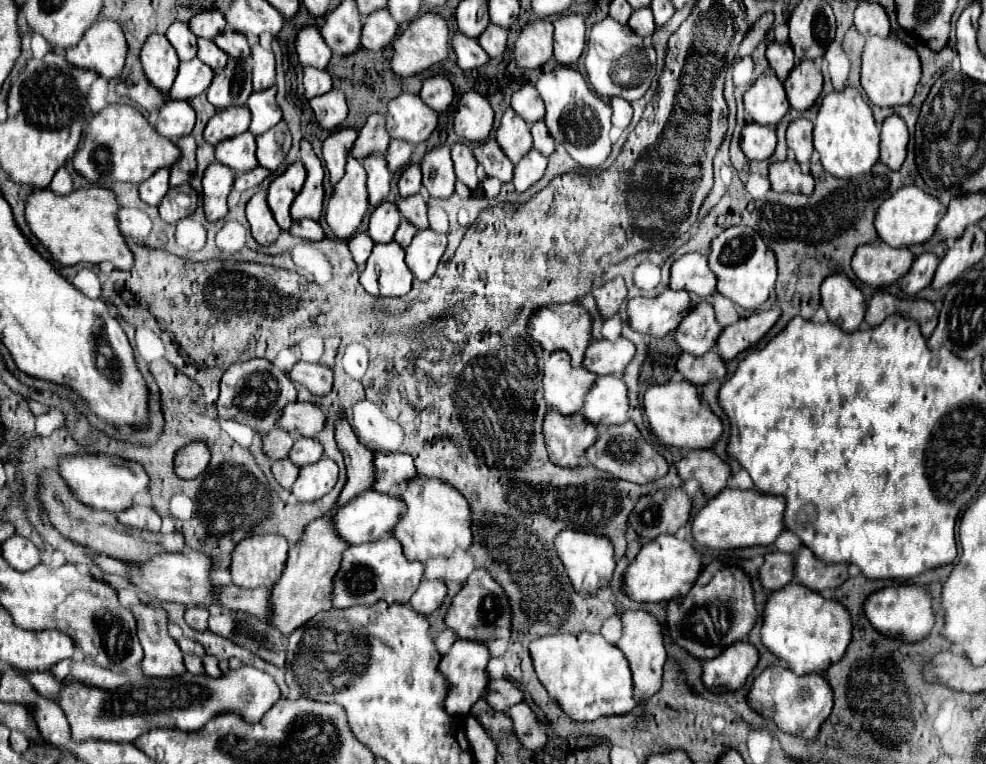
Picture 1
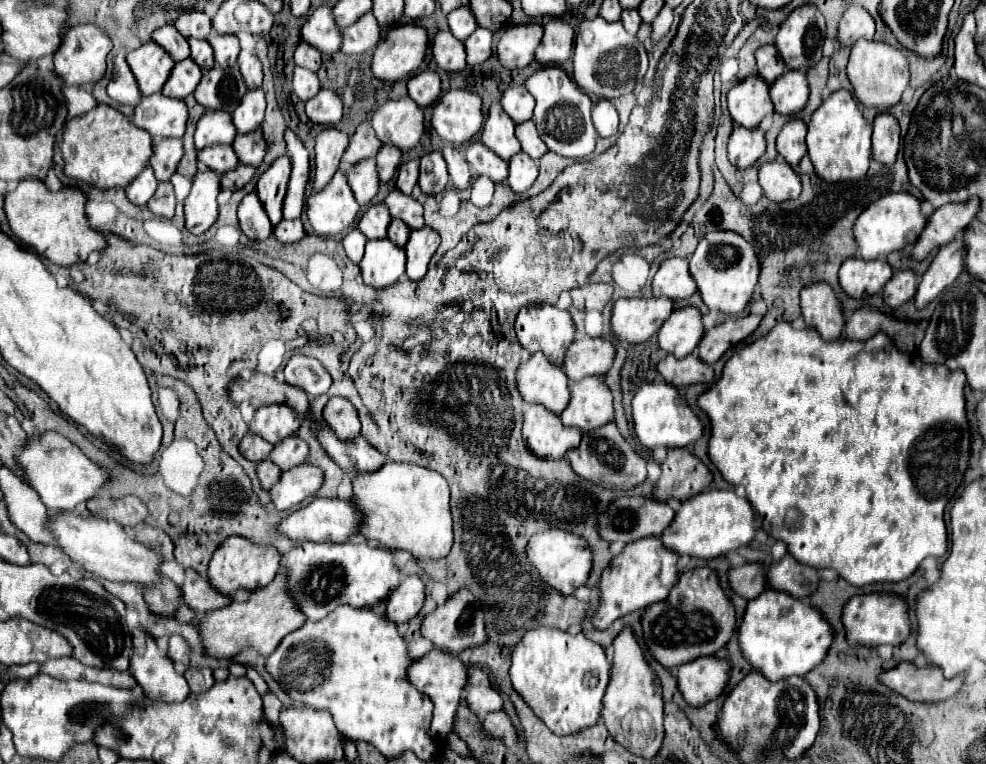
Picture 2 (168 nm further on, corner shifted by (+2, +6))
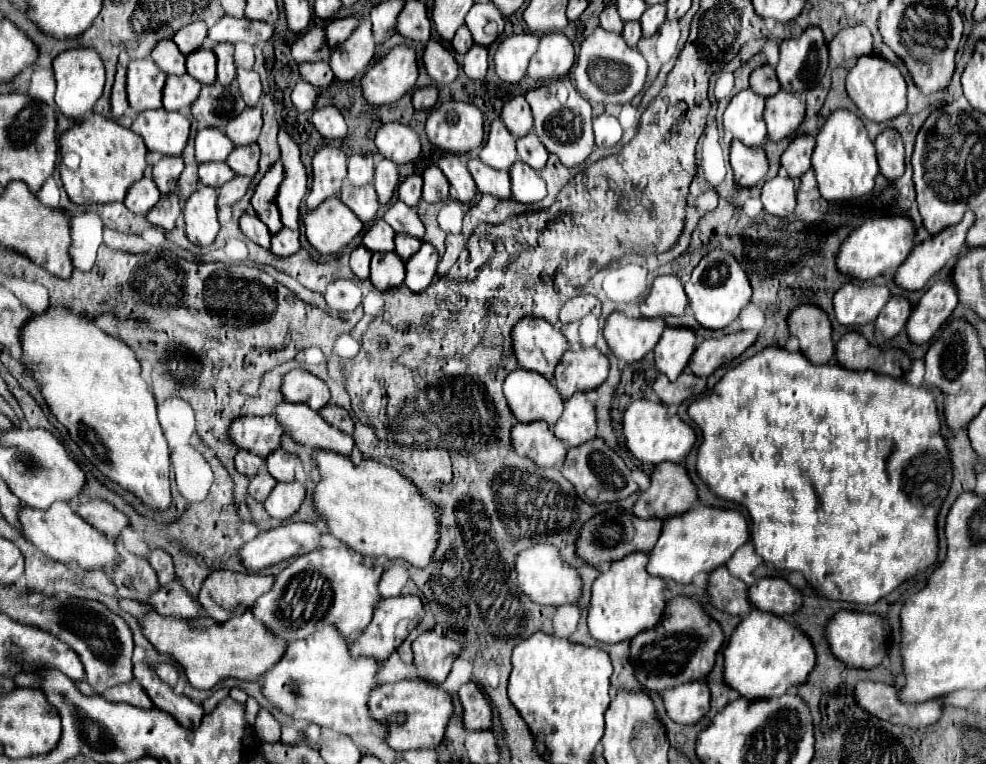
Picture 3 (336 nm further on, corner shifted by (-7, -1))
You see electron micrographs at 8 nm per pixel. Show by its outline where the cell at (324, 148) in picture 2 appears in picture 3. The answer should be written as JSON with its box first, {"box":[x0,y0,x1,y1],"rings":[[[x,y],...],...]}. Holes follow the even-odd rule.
{"box":[306,145,348,209],"rings":[[[326,145],[316,151],[316,155],[312,159],[314,183],[312,183],[312,191],[306,197],[308,209],[314,209],[324,199],[340,193],[340,187],[348,173],[346,165],[348,165],[348,157],[342,147]]]}

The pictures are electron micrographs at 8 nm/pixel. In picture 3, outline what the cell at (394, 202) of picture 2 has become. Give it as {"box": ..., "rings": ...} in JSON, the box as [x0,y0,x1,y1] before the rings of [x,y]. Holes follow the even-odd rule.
{"box":[384,201,426,239],"rings":[[[396,201],[390,205],[390,209],[384,215],[384,221],[388,225],[392,225],[392,229],[396,233],[408,233],[418,239],[422,239],[426,233],[426,227],[424,227],[422,219],[418,217],[418,211],[414,207],[404,205],[402,201]]]}

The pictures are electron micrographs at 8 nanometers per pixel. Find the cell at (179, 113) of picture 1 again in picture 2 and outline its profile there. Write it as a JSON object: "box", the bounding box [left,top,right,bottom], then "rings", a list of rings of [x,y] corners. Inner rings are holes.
{"box":[133,94,185,140],"rings":[[[151,94],[141,98],[133,114],[133,124],[147,130],[153,140],[181,138],[185,134],[185,122],[185,102],[167,98],[163,94]]]}

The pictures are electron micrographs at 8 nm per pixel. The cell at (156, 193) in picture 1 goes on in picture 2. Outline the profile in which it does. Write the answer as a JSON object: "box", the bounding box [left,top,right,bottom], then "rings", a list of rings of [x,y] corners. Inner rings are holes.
{"box":[125,166,157,206],"rings":[[[147,166],[127,188],[125,188],[125,194],[127,198],[137,204],[137,206],[145,206],[149,202],[149,198],[155,194],[155,188],[157,188],[157,180],[155,180],[155,174],[153,170]]]}

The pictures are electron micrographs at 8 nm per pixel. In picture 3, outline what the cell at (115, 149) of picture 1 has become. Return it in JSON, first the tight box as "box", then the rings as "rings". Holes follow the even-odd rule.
{"box":[58,113,146,205],"rings":[[[94,113],[80,121],[58,140],[60,175],[70,199],[78,205],[122,201],[128,189],[144,177],[146,143],[138,133],[118,125],[114,119]]]}

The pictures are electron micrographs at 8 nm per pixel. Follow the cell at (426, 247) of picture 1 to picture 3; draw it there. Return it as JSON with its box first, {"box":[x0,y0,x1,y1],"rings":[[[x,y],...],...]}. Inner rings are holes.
{"box":[406,243,440,291],"rings":[[[422,243],[420,251],[414,253],[408,261],[406,261],[406,287],[410,291],[424,291],[432,279],[436,277],[436,267],[438,267],[440,255],[438,249],[430,243]]]}

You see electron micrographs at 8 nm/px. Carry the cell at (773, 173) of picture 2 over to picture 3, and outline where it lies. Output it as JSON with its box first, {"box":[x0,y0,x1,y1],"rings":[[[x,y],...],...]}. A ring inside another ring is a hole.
{"box":[762,175,796,217],"rings":[[[778,175],[764,183],[762,187],[762,203],[770,215],[790,217],[796,209],[796,189],[794,181],[788,175]]]}

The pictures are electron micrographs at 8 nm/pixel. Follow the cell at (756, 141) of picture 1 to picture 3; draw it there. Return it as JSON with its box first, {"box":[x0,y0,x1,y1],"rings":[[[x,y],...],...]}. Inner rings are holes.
{"box":[730,141,768,187],"rings":[[[732,141],[730,165],[734,181],[740,187],[754,187],[768,173],[768,157],[764,147],[748,147],[742,141]]]}

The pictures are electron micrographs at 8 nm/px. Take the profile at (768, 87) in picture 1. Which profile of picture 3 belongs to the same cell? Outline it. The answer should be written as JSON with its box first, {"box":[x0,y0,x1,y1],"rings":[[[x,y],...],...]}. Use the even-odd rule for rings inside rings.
{"box":[724,89,766,147],"rings":[[[744,89],[732,97],[724,111],[724,133],[740,139],[750,147],[766,143],[764,99],[752,89]]]}

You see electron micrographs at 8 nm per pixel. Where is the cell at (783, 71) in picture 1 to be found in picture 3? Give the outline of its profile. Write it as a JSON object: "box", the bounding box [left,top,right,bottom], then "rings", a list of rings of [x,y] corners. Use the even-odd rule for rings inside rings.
{"box":[750,65,780,97],"rings":[[[762,65],[752,71],[750,75],[750,89],[754,89],[762,97],[772,97],[780,91],[780,81],[774,73],[772,65]]]}

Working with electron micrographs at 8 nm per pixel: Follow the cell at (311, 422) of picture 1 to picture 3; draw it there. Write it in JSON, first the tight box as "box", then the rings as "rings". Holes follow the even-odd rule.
{"box":[230,417,282,457],"rings":[[[238,417],[230,425],[230,437],[234,443],[246,451],[260,457],[268,457],[282,447],[282,427],[276,417]]]}

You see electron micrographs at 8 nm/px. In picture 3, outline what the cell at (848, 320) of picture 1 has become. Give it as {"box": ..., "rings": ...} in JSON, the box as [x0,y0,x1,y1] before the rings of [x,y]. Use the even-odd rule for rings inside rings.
{"box":[790,303,836,363],"rings":[[[814,303],[796,307],[790,317],[790,333],[800,339],[800,351],[814,363],[828,363],[834,357],[836,343],[832,341],[832,323],[824,309]]]}

